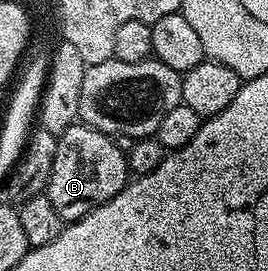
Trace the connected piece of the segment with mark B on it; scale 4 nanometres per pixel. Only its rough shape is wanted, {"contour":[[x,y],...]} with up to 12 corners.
{"contour":[[91,126],[58,135],[45,193],[70,224],[127,187],[127,156]]}

